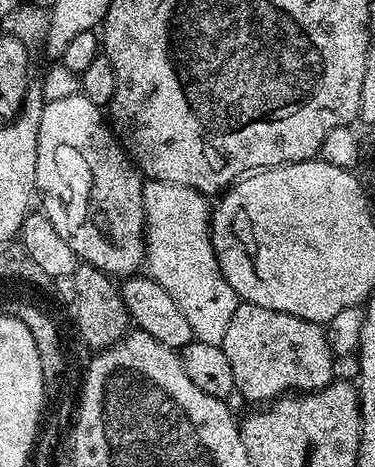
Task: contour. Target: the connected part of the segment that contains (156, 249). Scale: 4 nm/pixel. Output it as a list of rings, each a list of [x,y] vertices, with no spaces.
[[[152,179],[143,183],[142,197],[146,211],[145,271],[160,282],[160,286],[172,294],[172,302],[184,310],[184,318],[188,318],[195,340],[221,346],[228,322],[232,314],[236,314],[240,301],[236,290],[228,286],[228,278],[224,278],[220,270],[210,241],[211,201],[188,186]]]

